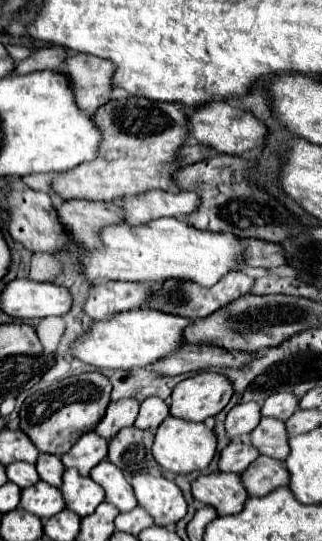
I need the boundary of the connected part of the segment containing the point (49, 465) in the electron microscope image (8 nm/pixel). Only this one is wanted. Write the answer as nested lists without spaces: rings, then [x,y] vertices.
[[[39,454],[37,462],[35,462],[35,468],[37,468],[39,480],[43,480],[49,486],[55,486],[55,488],[61,486],[61,476],[63,476],[65,468],[63,468],[63,462],[57,456],[53,456],[53,454]]]

